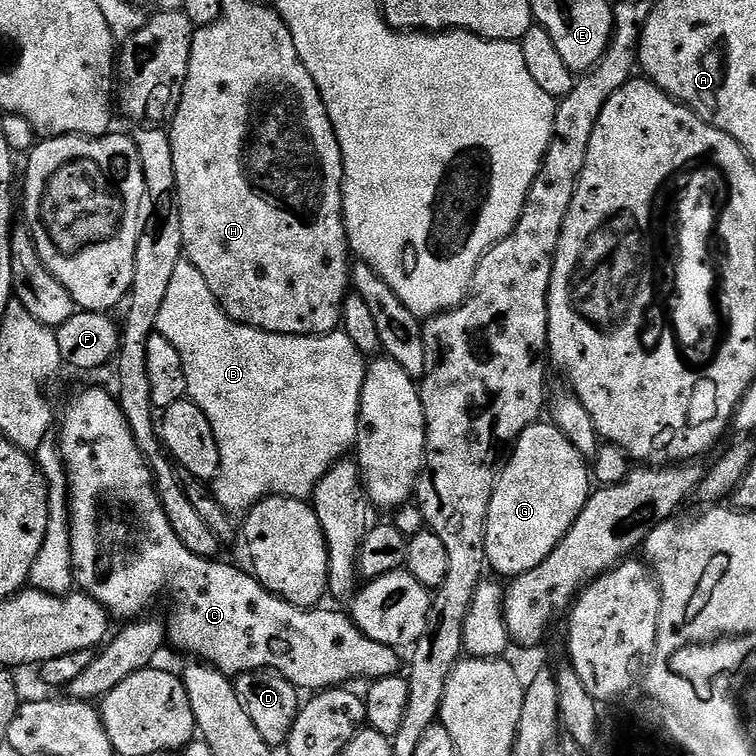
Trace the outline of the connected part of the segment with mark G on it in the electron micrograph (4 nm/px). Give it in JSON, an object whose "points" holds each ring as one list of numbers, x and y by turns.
{"points":[[537,422,522,430,522,434,514,441,512,450,512,457,505,468,503,465,496,489,492,491,484,539,487,567,491,571,493,568,497,577,505,578,526,574,534,570,538,562,545,560,554,550,554,546,562,542,562,538,586,506,590,495,590,468,586,458,578,454,574,446,570,446,570,438,566,438,566,434,562,434,562,430,555,428,552,423]]}

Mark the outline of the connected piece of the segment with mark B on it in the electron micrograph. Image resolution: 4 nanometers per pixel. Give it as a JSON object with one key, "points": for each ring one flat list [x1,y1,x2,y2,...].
{"points":[[186,258,180,259,174,266,174,274,170,278,170,287,166,290,166,298,162,298,162,310,158,310,156,332,178,350,182,358,182,370,186,370,187,399,192,400,202,414,206,414,206,422,210,422,210,430,214,430,214,442,218,442,218,458,220,469,216,479,211,481,210,491,222,507,230,514,247,513,249,508,268,496,285,496,287,500,308,500,315,492,318,482,333,468,338,461,345,459,353,451,358,422,360,421,360,399,366,371,366,358,350,342,350,338,342,330,328,332,325,336,291,336,281,332,263,332,261,328,251,328,232,320,220,309,210,286,206,286,206,278,198,274,198,270]]}

